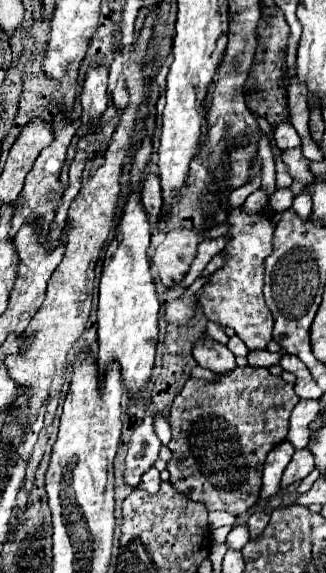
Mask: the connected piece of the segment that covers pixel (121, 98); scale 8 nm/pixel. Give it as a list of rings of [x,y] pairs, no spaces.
[[[124,74],[118,78],[118,84],[116,84],[114,94],[112,94],[112,102],[114,102],[116,110],[124,110],[124,106],[128,104],[128,90],[124,84]]]

